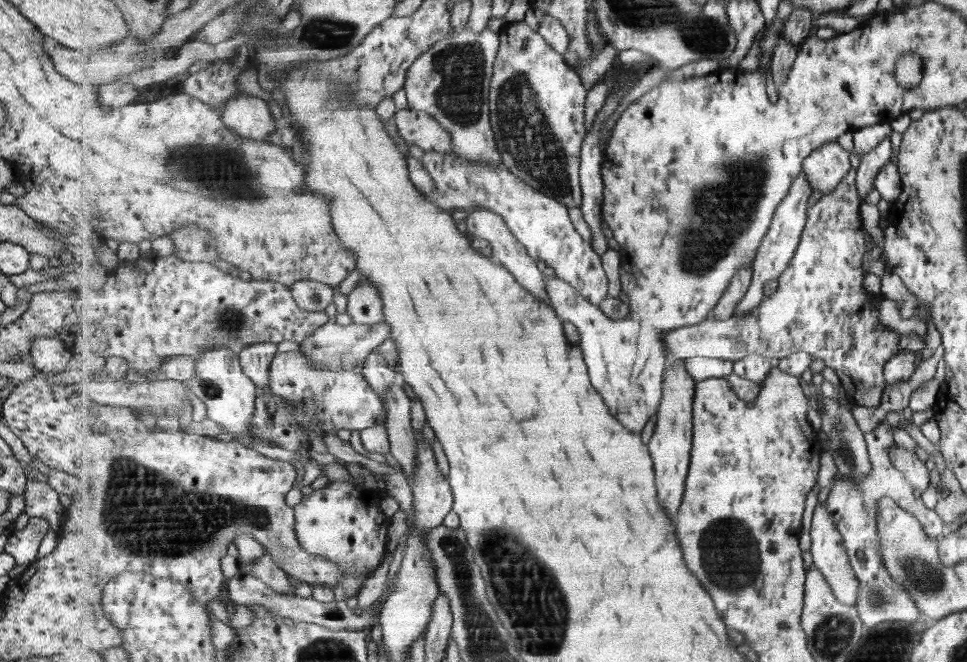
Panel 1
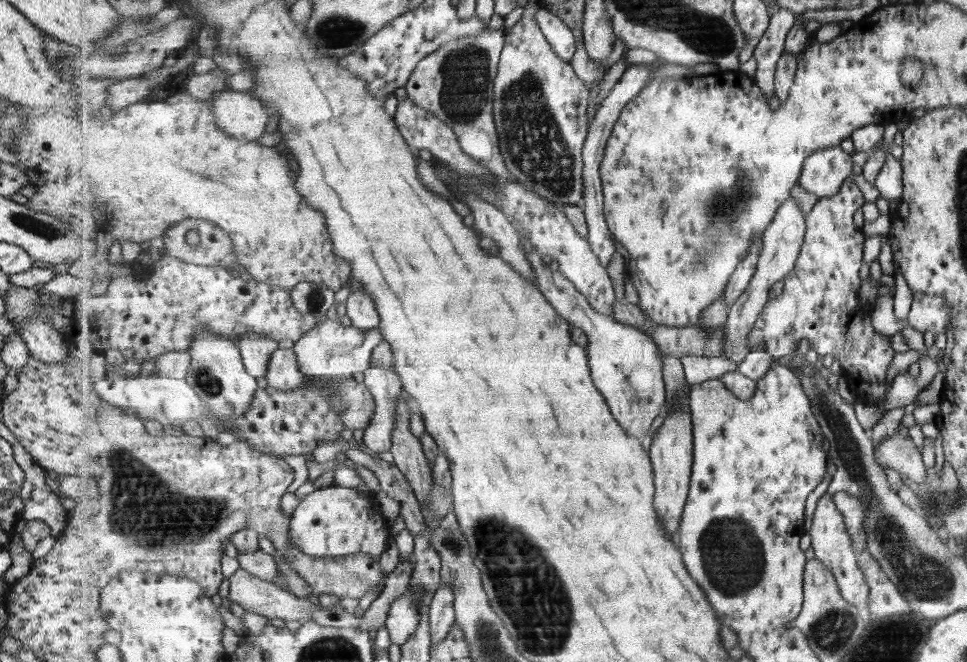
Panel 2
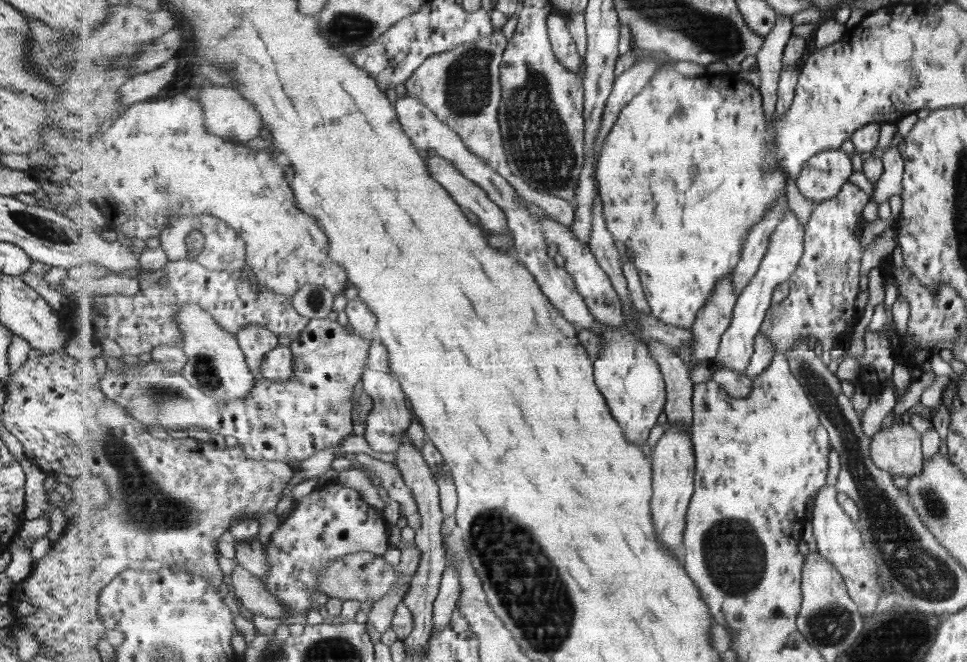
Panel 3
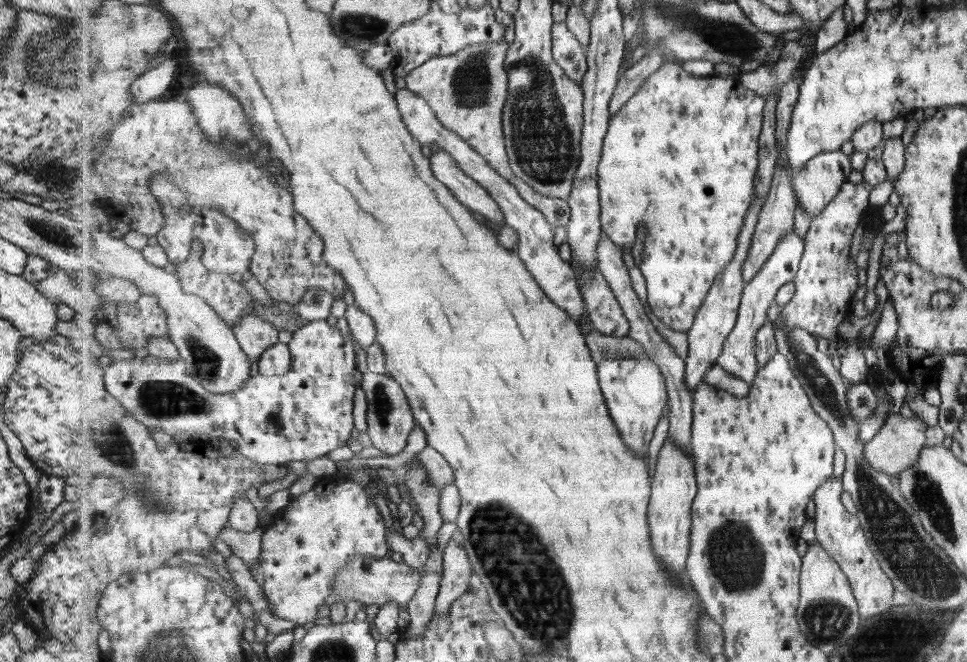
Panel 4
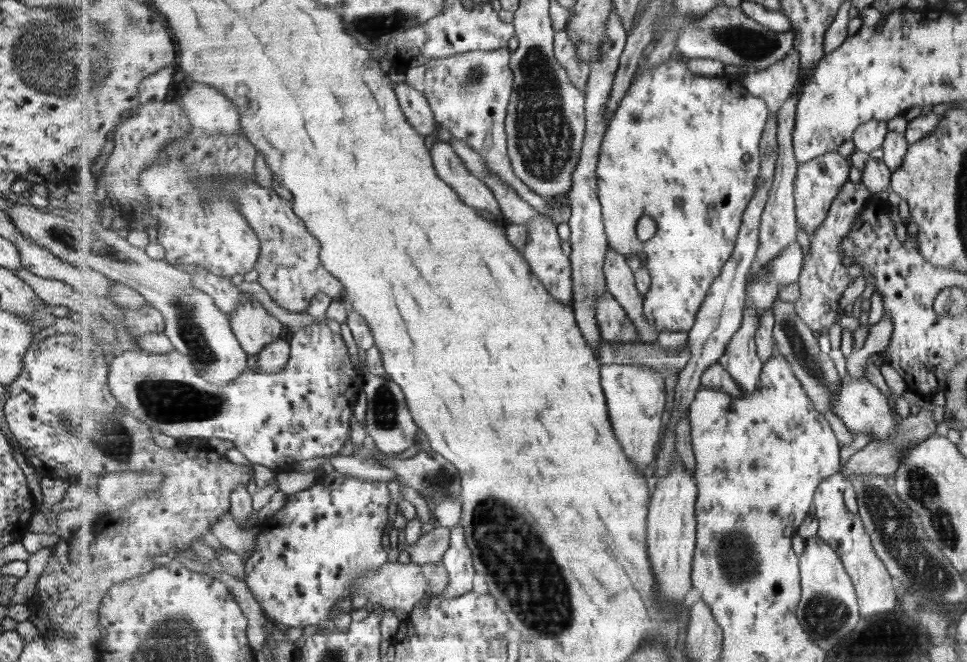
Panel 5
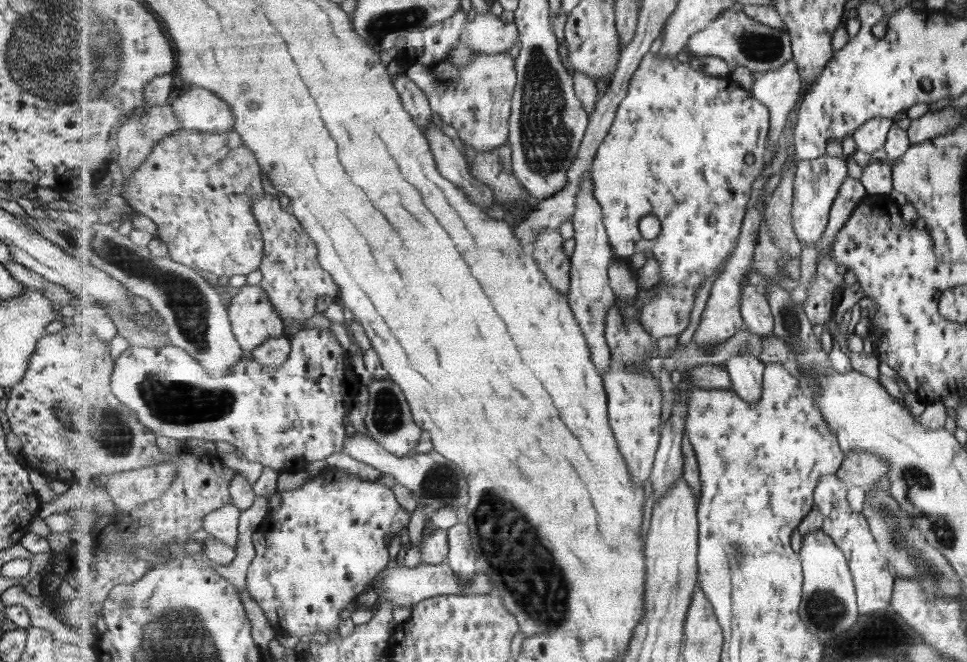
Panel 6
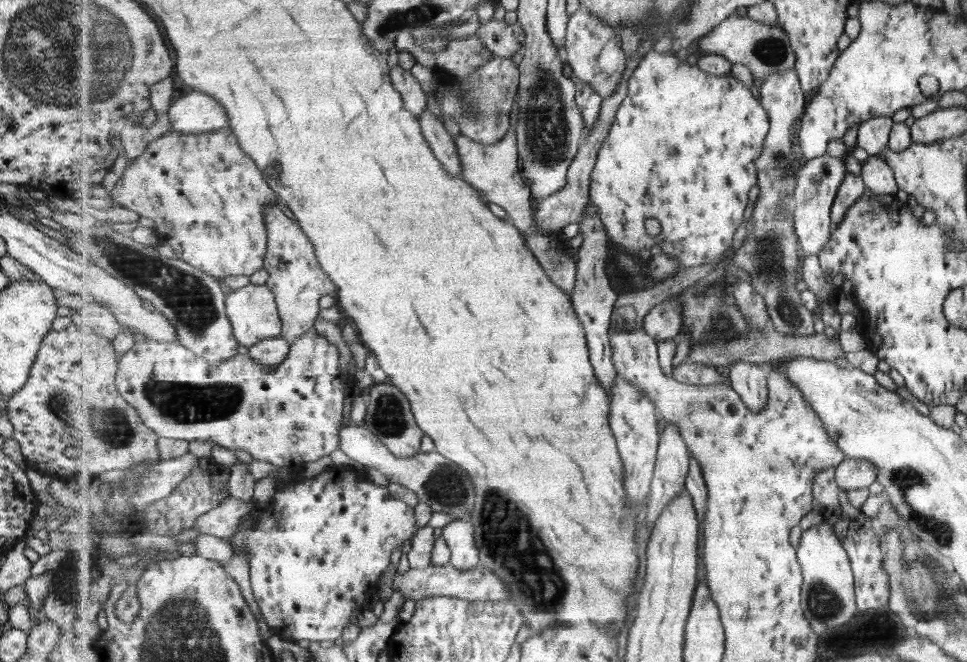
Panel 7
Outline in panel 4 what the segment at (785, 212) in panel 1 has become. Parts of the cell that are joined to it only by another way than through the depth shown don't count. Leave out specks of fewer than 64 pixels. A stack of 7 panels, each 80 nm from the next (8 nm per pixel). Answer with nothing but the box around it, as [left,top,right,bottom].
[716,230,805,384]

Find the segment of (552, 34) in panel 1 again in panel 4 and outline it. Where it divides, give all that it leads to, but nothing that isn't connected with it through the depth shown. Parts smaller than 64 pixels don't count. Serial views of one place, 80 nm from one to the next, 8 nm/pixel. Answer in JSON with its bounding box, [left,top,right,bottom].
[553,21,588,82]

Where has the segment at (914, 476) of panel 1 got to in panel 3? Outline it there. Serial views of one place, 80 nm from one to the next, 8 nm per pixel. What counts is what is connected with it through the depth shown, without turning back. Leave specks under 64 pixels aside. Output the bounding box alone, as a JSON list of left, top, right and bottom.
[871,418,923,477]

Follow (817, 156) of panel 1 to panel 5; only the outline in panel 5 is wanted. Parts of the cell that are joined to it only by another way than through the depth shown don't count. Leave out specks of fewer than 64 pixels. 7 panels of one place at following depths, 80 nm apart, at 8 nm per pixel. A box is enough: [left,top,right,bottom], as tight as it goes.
[795,152,851,237]

